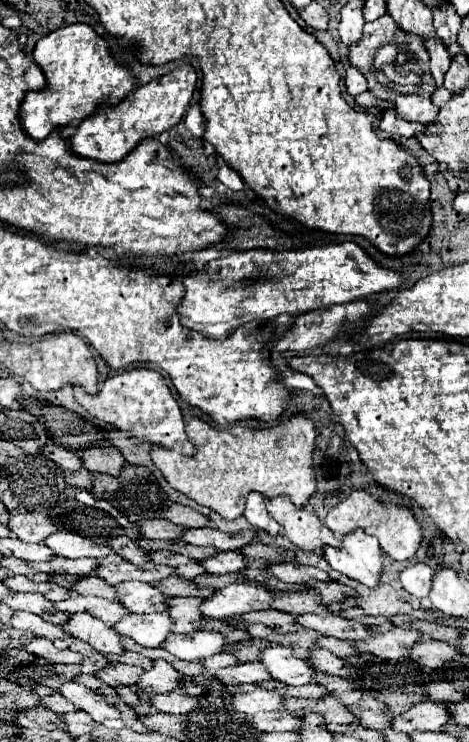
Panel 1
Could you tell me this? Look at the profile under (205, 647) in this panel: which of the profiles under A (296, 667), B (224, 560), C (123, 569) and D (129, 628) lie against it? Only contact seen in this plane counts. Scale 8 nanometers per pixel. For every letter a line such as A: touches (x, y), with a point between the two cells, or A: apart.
A: apart
B: apart
C: apart
D: touches (167, 638)

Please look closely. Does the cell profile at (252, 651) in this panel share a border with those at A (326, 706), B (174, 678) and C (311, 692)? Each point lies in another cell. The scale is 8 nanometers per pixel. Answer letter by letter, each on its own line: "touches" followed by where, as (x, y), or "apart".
A: apart
B: apart
C: apart

